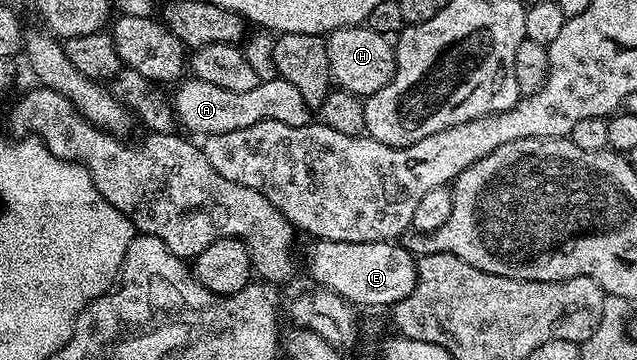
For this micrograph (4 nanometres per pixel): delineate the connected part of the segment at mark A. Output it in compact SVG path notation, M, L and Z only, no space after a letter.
M192 77L176 84L171 102L180 126L190 136L208 137L219 133L231 133L235 129L247 129L259 121L283 121L283 125L307 125L311 122L311 105L303 99L303 93L280 77L266 78L247 93L231 93L231 89L219 89L219 85L207 85L202 79Z

